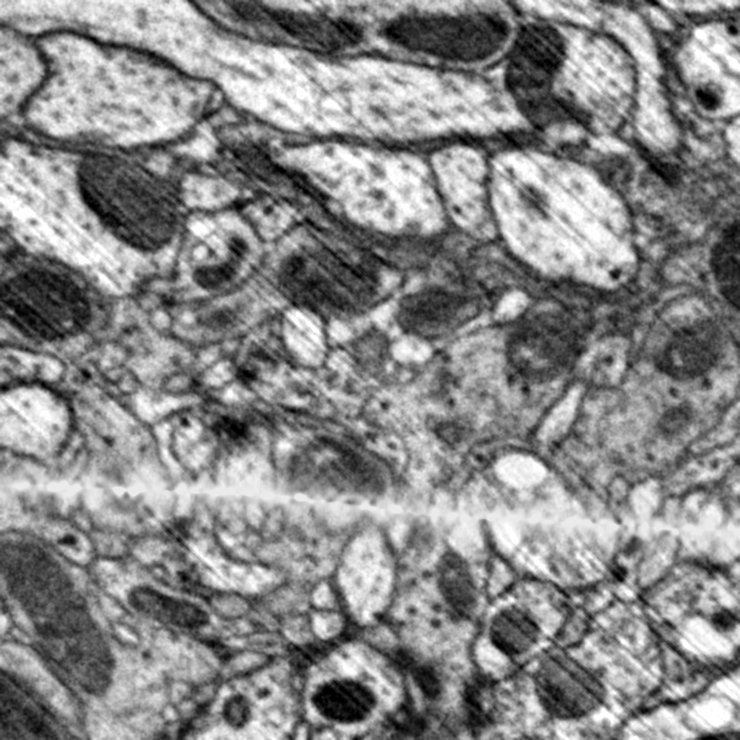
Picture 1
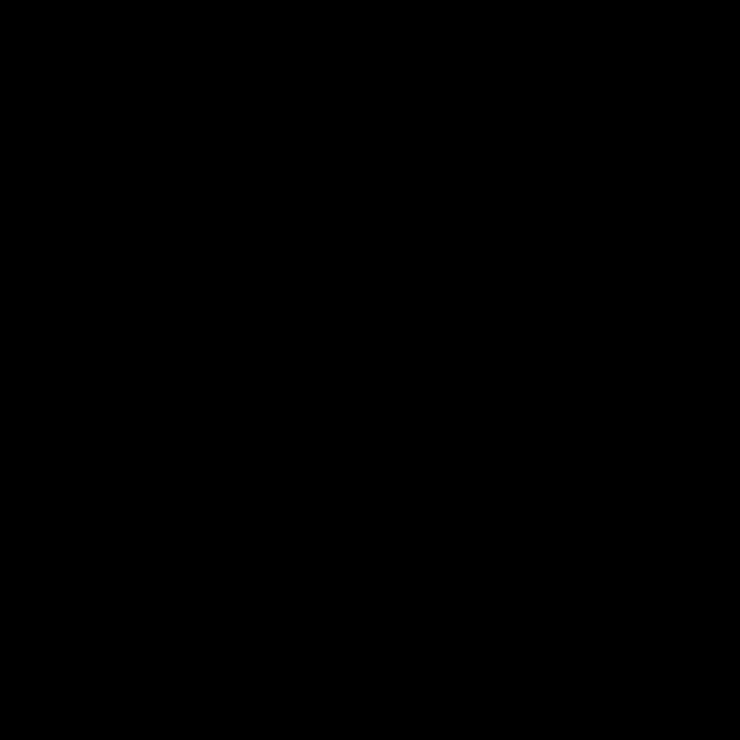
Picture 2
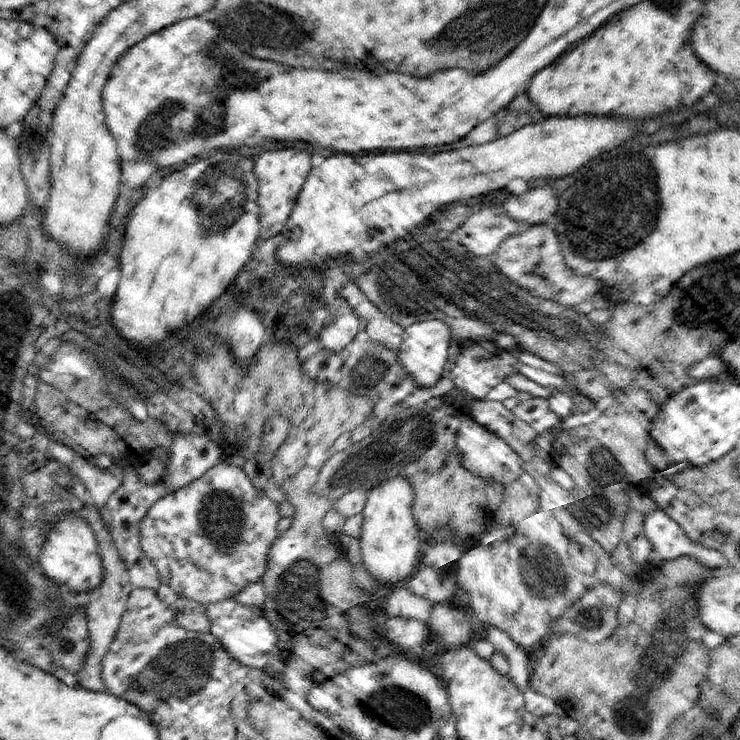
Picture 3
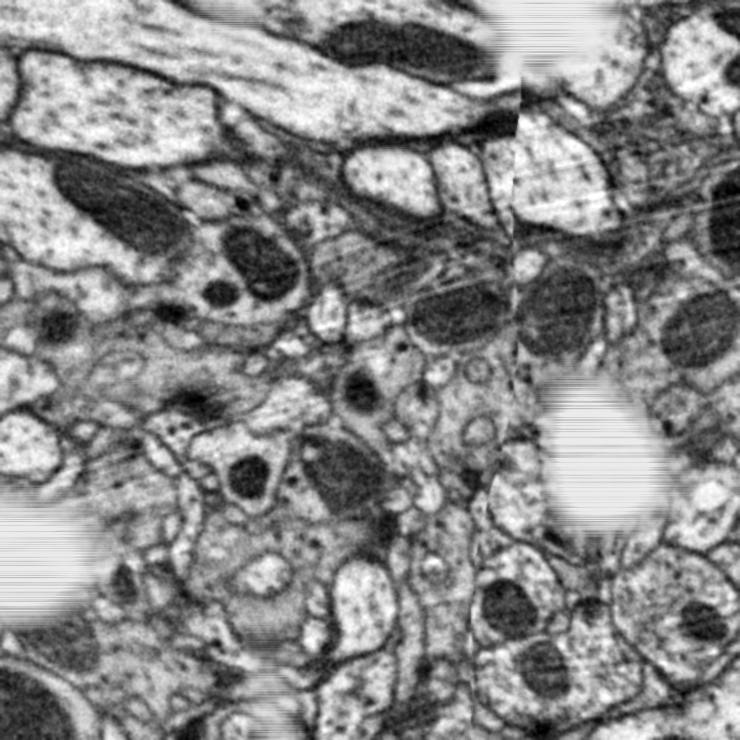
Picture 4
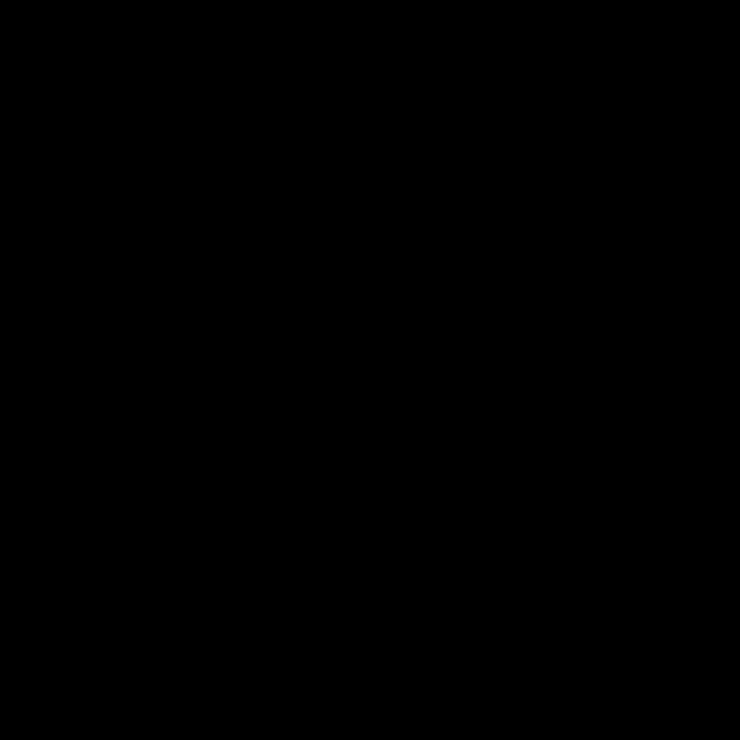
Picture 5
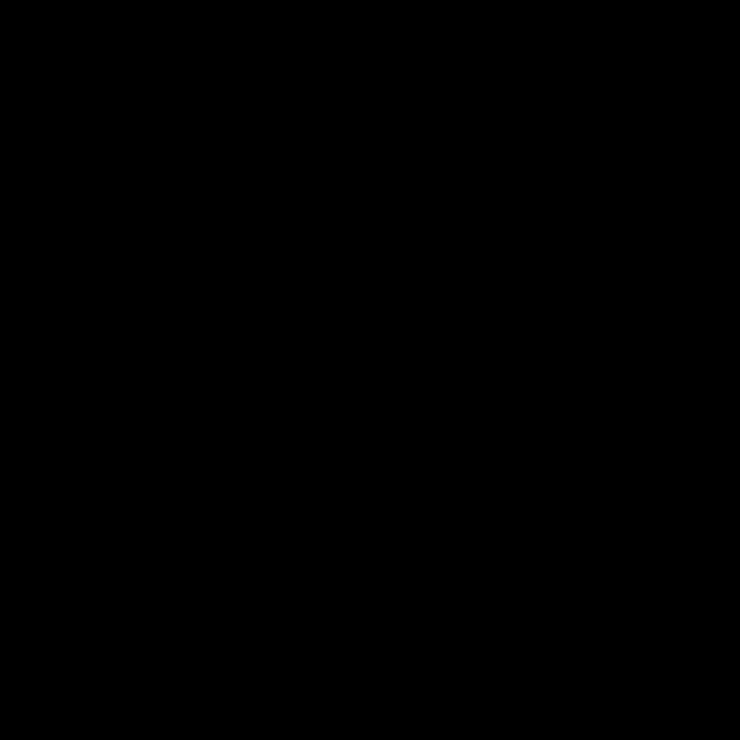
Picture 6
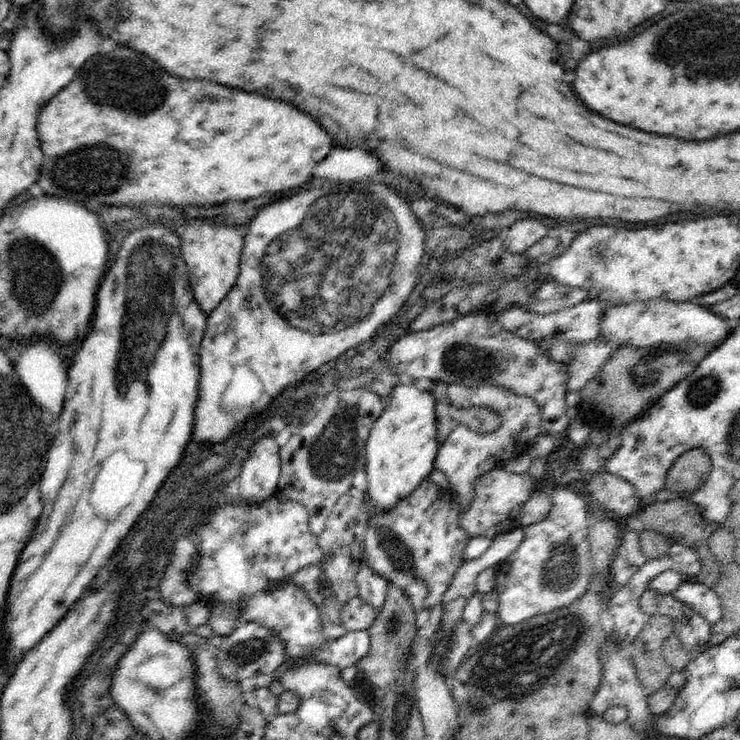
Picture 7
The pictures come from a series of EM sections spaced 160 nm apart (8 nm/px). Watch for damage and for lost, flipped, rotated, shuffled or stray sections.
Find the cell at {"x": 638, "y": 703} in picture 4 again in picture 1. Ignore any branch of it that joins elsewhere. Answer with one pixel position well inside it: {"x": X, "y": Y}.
{"x": 676, "y": 687}

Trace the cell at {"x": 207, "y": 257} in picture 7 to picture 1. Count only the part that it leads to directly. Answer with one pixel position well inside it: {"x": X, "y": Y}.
{"x": 461, "y": 170}

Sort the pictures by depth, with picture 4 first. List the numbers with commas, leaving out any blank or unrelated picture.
4, 1, 3, 7

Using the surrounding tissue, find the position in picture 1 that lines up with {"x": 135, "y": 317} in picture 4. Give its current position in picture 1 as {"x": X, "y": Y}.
{"x": 121, "y": 298}

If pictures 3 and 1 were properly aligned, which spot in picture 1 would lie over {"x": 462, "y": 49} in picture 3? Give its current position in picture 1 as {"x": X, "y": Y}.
{"x": 279, "y": 39}

